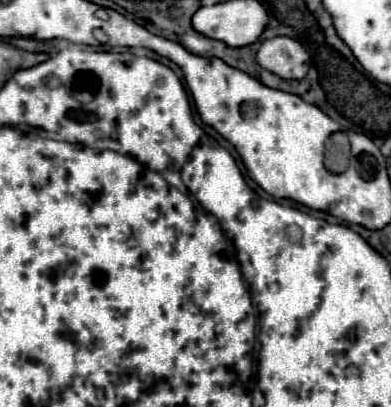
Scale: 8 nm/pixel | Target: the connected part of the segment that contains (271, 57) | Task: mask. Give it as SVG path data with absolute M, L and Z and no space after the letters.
M272 38L264 40L256 60L268 72L284 80L302 80L308 74L310 54L294 38Z

